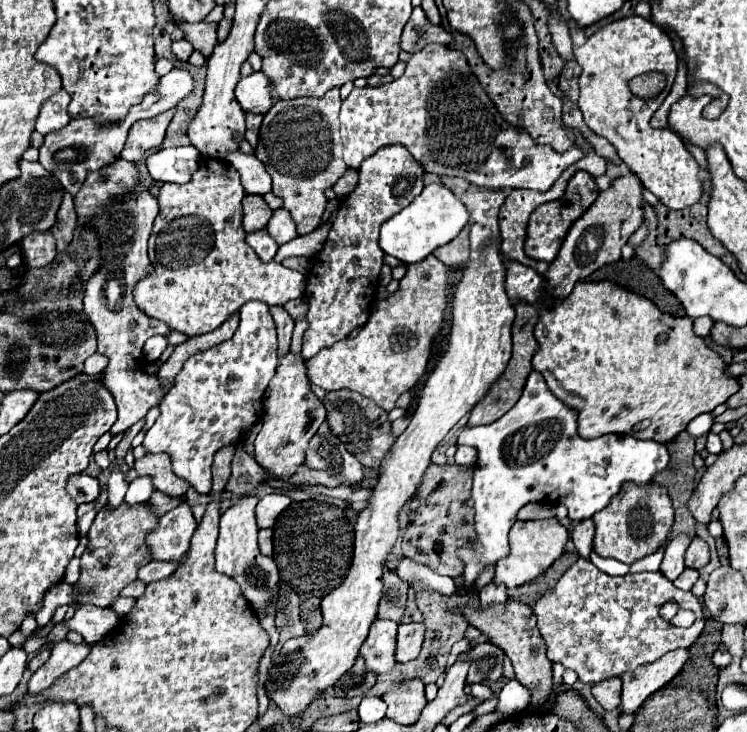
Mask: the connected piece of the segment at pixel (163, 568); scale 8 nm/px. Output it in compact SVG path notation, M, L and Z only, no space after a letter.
M152 560L152 562L148 562L144 568L140 568L138 580L142 580L144 584L150 584L150 582L168 578L176 568L178 568L178 564L156 564L156 562Z

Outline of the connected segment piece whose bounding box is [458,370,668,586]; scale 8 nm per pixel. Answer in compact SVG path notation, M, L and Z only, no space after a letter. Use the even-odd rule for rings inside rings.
M532 370L528 376L528 382L524 386L524 392L520 400L496 422L486 426L472 426L464 428L458 444L468 444L478 450L478 462L474 468L474 488L472 488L472 500L476 510L476 534L478 534L478 552L468 552L460 548L460 558L466 564L464 570L464 582L466 586L472 586L478 574L488 564L496 564L504 556L508 556L508 532L512 524L516 522L516 514L522 506L528 502L544 502L544 504L564 504L570 512L570 520L586 520L592 518L596 512L608 506L608 502L618 494L620 486L624 482L636 482L636 484L648 484L656 472L664 470L668 466L668 450L660 442L644 442L636 440L632 436L618 436L608 434L602 438L584 440L578 436L578 412L570 406L566 406L562 400L558 400L546 386L540 372Z

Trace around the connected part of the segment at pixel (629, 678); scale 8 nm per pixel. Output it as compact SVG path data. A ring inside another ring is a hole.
M680 648L668 652L664 658L650 662L646 666L638 666L636 670L622 674L620 680L624 684L622 688L622 712L636 712L644 700L664 688L674 676L682 672L686 662L690 660L690 650Z

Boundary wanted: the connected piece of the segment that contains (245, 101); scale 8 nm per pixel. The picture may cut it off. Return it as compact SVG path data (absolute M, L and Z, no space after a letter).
M254 72L242 78L236 86L236 100L244 112L266 114L276 102L272 98L272 80L264 72Z

